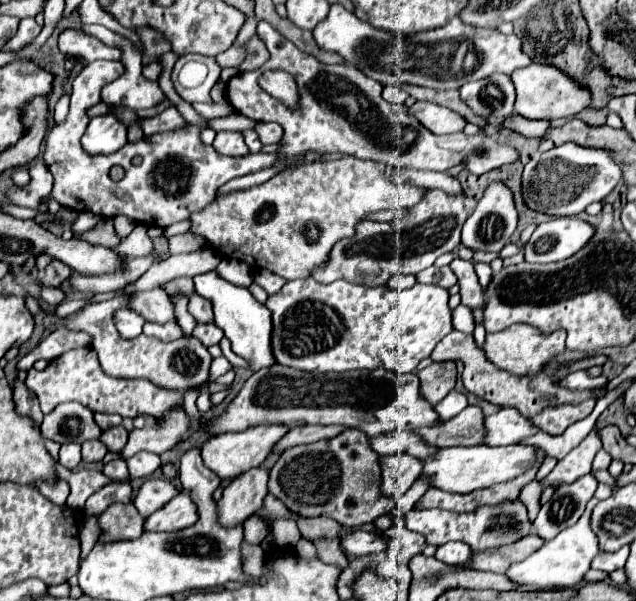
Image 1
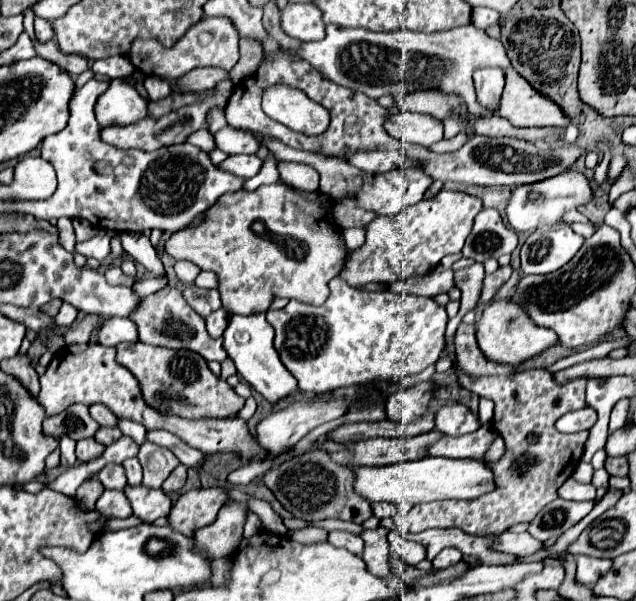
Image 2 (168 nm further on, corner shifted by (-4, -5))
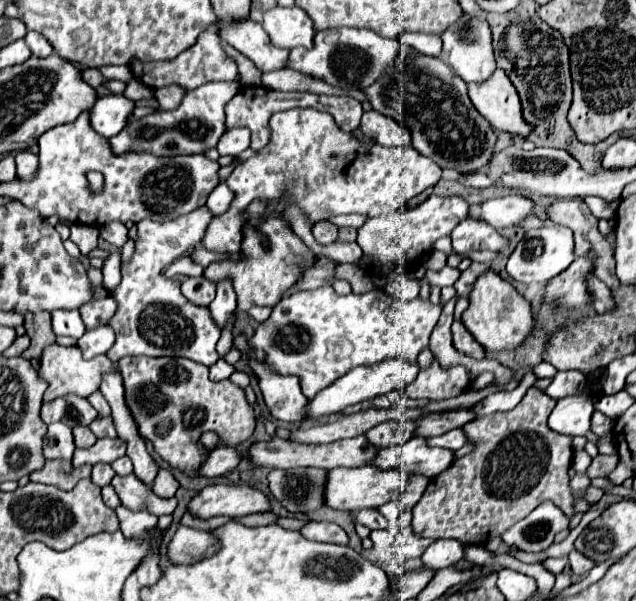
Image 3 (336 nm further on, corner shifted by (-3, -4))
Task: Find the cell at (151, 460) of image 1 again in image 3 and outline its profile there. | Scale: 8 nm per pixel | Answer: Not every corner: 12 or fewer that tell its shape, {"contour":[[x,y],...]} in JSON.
{"contour":[[127,456],[111,464],[119,476],[133,472],[133,464]]}

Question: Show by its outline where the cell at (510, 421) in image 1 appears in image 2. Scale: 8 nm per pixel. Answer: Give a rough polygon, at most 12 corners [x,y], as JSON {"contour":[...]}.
{"contour":[[490,425],[440,439],[428,455],[482,459],[496,437]]}

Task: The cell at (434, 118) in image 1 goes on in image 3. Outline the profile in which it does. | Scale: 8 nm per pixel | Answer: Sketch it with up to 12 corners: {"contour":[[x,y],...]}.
{"contour":[[367,110],[359,130],[381,146],[409,146],[409,130]]}

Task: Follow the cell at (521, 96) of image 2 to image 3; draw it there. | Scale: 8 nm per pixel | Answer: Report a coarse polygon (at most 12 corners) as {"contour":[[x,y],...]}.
{"contour":[[503,70],[469,84],[469,98],[495,130],[531,132]]}

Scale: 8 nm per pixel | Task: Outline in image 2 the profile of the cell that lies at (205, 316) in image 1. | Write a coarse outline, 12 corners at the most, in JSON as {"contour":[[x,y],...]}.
{"contour":[[188,285],[182,291],[188,305],[206,317],[220,309],[216,289]]}

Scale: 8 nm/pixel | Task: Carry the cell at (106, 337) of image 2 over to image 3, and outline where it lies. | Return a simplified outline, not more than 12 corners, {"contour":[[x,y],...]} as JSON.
{"contour":[[109,326],[87,330],[77,346],[83,358],[105,354],[115,342]]}

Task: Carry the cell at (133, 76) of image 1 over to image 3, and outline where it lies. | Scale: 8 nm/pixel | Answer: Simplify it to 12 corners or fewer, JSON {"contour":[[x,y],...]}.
{"contour":[[123,94],[99,98],[91,128],[113,138],[125,128],[135,104]]}

